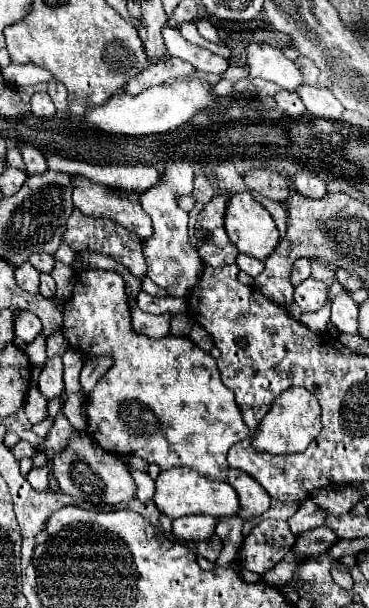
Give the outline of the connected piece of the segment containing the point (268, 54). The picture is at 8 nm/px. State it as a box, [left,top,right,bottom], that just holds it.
[247,43,303,90]

